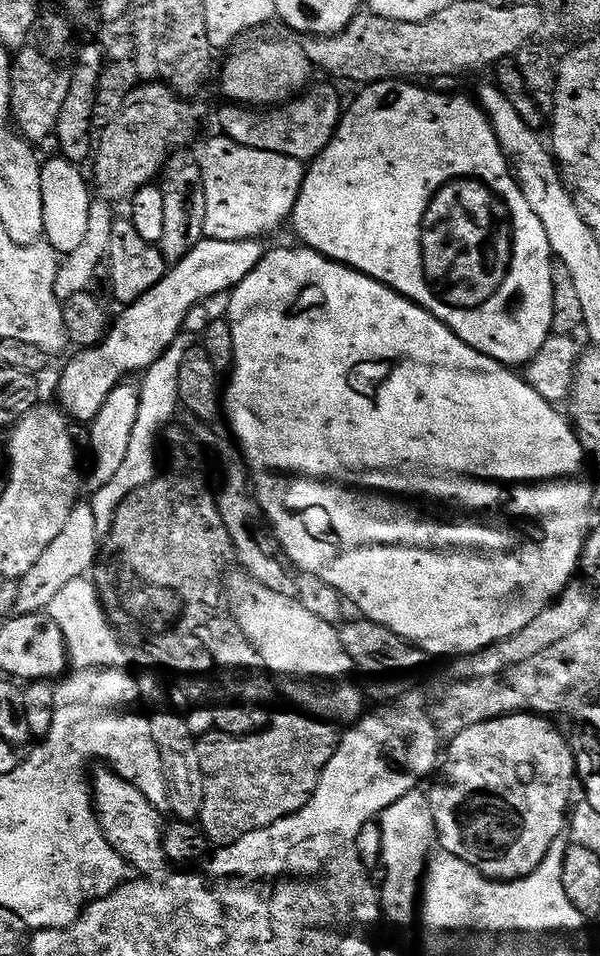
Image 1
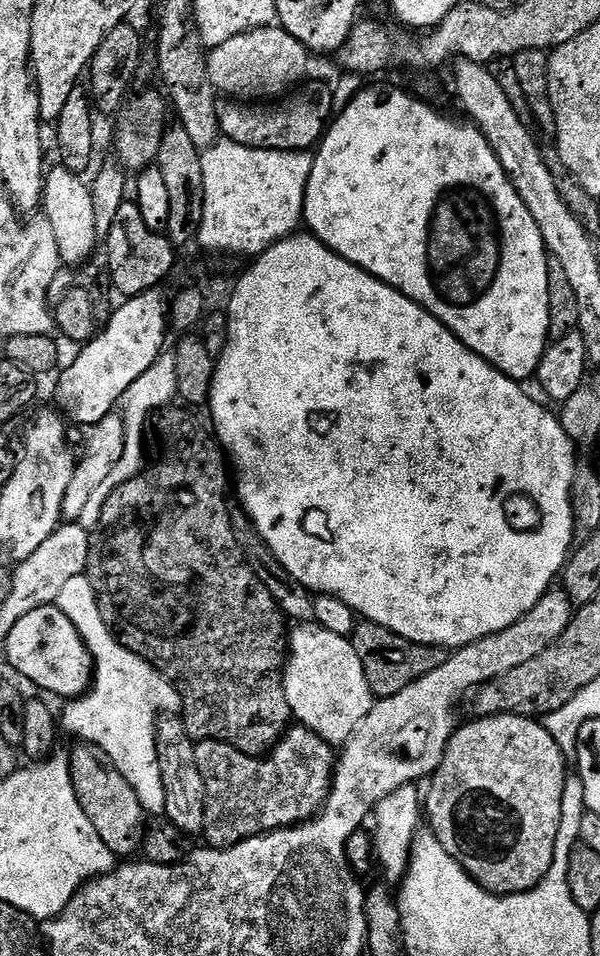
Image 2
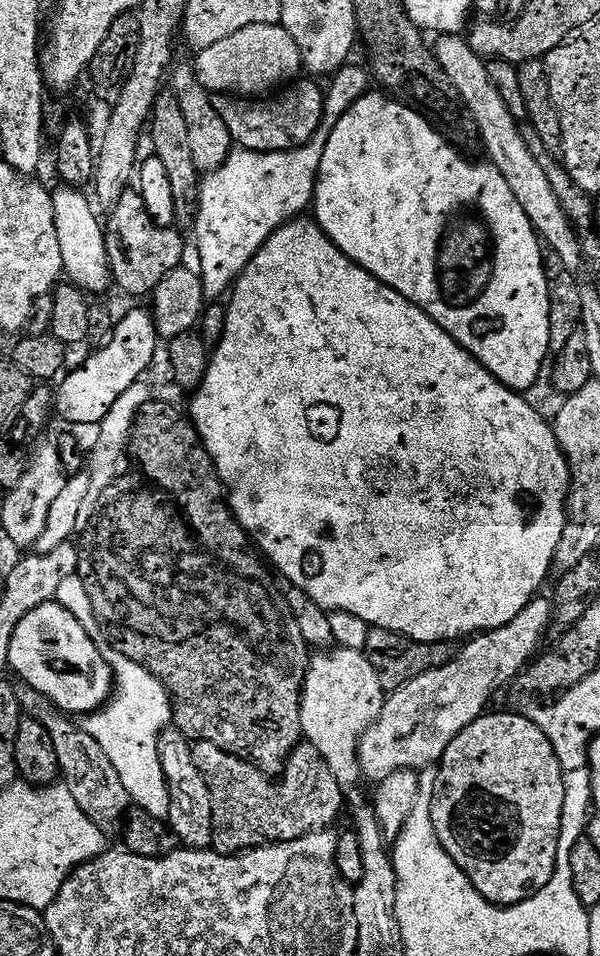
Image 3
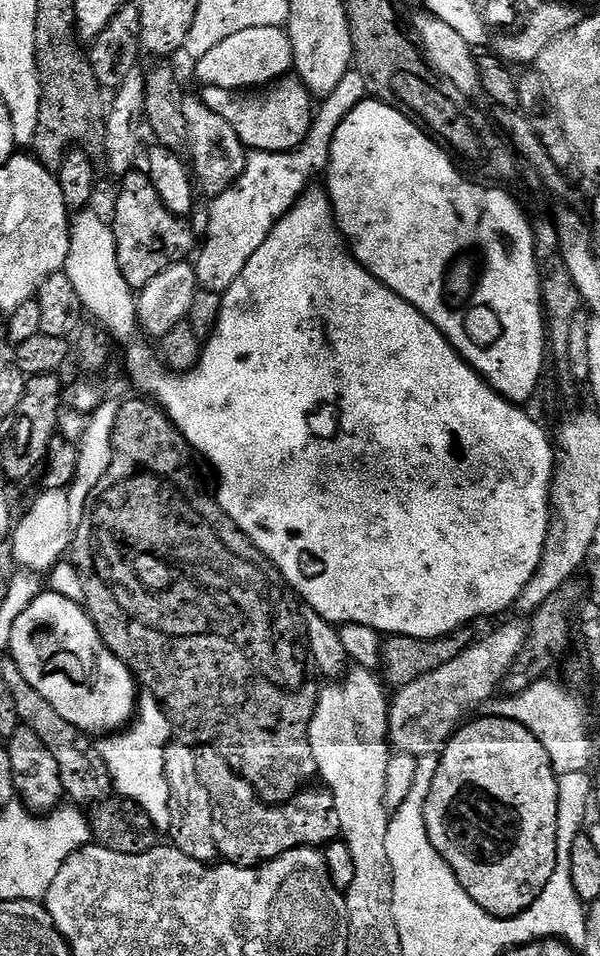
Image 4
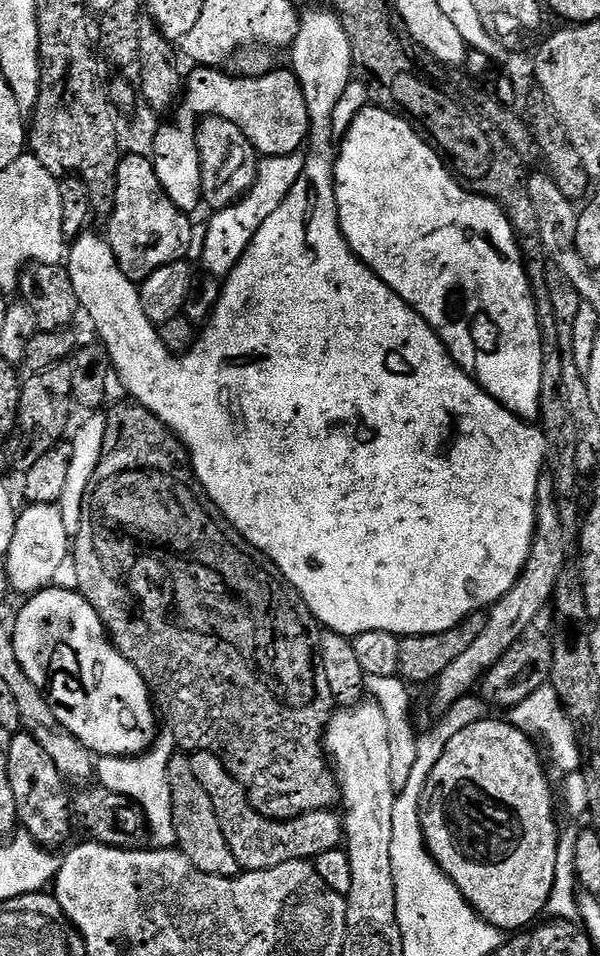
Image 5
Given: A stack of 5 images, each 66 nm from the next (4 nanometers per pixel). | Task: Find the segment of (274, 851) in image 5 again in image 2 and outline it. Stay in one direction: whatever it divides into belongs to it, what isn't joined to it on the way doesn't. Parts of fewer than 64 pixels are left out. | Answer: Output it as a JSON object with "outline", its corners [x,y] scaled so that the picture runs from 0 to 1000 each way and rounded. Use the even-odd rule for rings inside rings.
{"outline":[[[505,759],[482,760],[473,772],[438,793],[410,789],[368,774],[332,775],[327,796],[343,822],[343,860],[337,874],[347,878],[342,879],[345,886],[388,887],[407,879],[438,874],[443,870],[462,870],[465,866],[492,866],[520,857],[547,837],[562,794],[555,779]]]}

